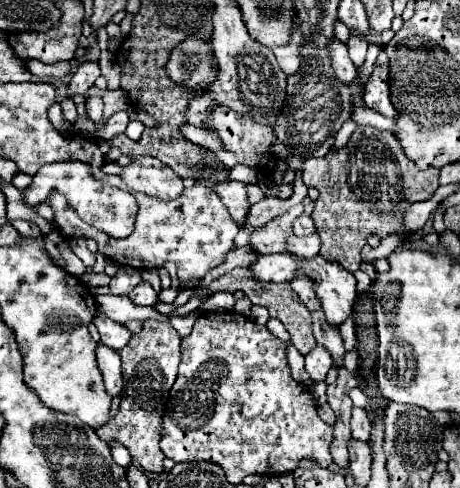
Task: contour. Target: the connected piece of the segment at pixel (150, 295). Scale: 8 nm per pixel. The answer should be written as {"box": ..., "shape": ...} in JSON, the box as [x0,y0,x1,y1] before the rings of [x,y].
{"box":[129,281,157,305],"shape":[[[141,281],[131,293],[129,293],[129,299],[135,303],[135,305],[155,305],[157,303],[157,293],[153,291],[153,287],[147,283],[147,281]]]}

